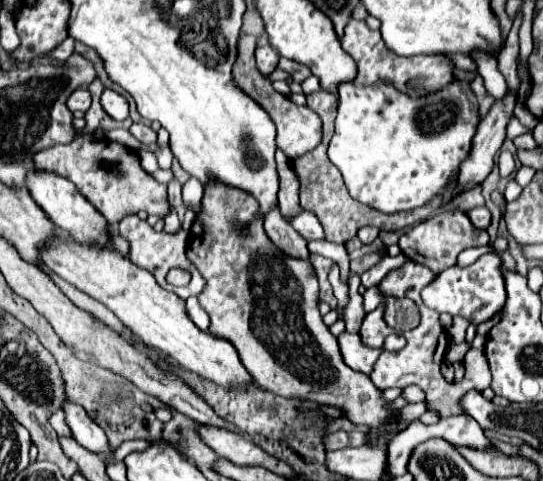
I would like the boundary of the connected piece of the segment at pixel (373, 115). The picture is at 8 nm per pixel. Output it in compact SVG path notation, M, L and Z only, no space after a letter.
M456 80L452 86L424 98L410 98L382 82L372 86L344 84L340 86L336 132L330 140L328 158L342 172L348 192L362 204L378 208L380 212L410 210L424 206L434 194L444 190L450 174L458 170L460 162L468 156L476 126L476 96L464 80Z

